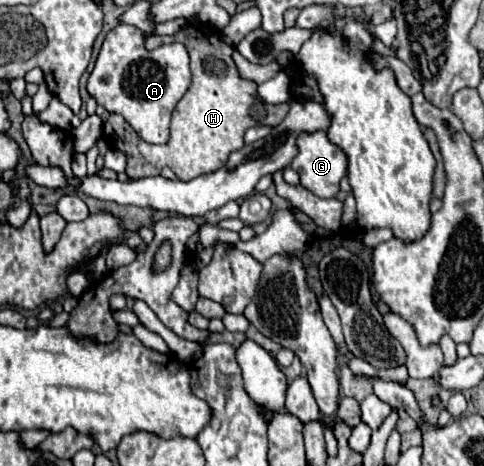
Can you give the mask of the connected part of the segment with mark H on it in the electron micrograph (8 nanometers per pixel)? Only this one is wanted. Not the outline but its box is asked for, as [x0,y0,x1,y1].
[104,24,288,182]

